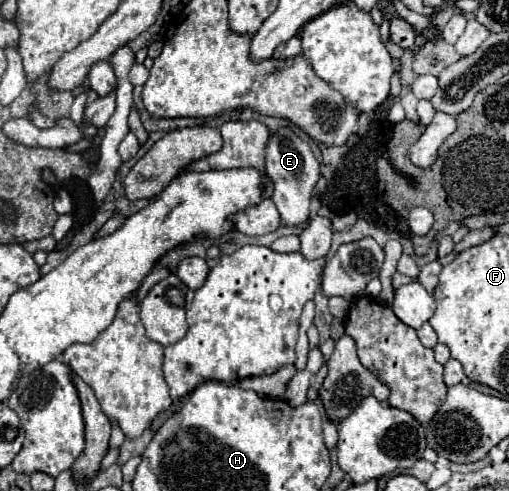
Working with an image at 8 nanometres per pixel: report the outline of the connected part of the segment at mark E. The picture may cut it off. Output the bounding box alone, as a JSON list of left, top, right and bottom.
[265,126,319,226]

